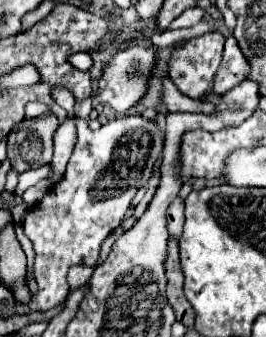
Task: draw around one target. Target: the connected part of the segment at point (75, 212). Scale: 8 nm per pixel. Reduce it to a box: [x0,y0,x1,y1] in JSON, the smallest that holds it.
[17,116,165,314]

